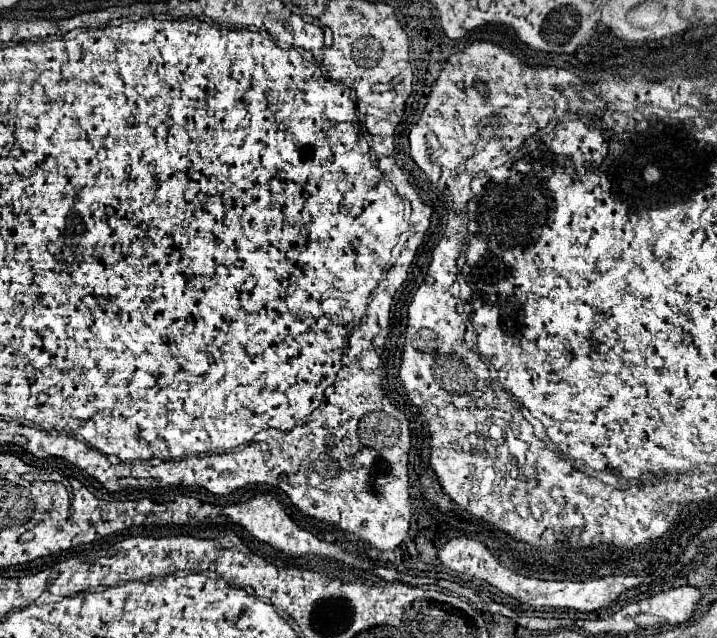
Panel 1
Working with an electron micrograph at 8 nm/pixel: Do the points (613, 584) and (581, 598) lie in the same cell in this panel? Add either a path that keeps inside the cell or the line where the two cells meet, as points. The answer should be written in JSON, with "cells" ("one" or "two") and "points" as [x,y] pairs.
{"cells":"one","points":[[597,592]]}

